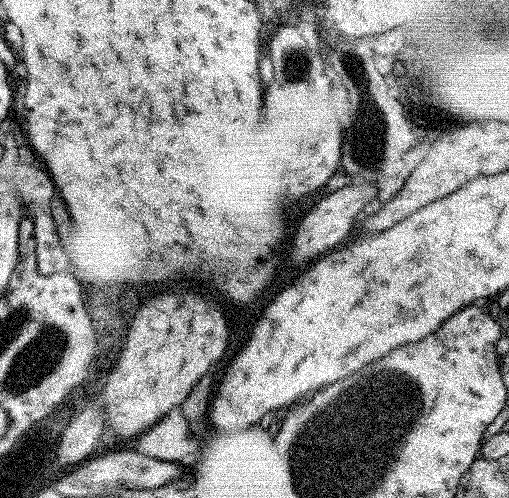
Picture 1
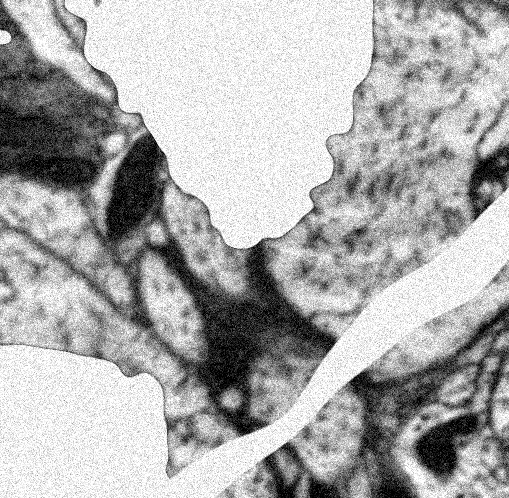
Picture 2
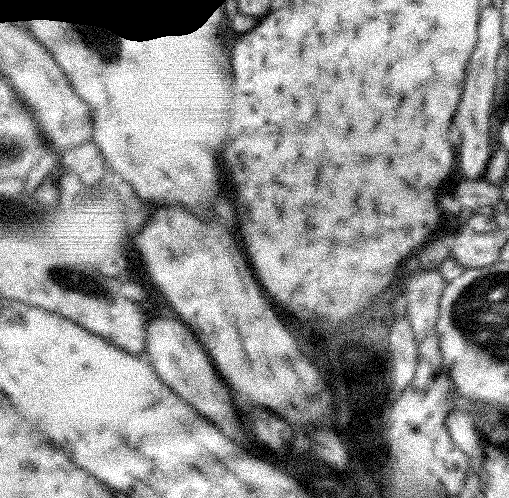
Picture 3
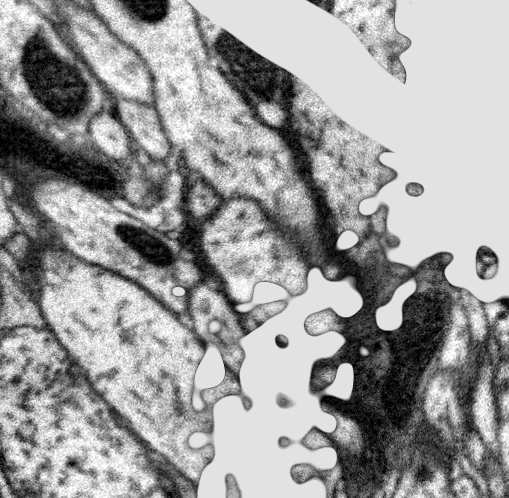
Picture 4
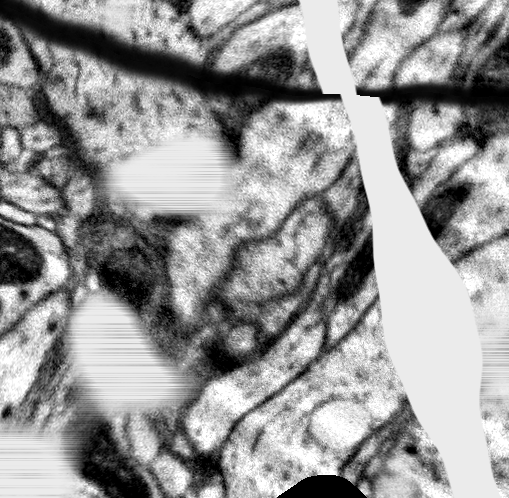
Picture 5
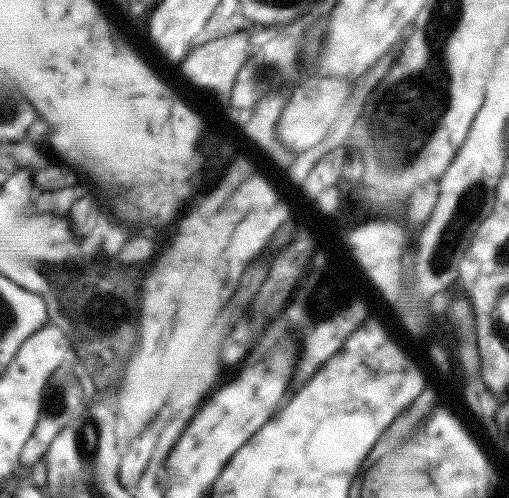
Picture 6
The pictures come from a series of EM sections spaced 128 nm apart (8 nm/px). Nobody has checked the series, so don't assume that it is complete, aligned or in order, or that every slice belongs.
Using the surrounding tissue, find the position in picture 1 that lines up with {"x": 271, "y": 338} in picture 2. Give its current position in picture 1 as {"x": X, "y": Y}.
{"x": 214, "y": 261}

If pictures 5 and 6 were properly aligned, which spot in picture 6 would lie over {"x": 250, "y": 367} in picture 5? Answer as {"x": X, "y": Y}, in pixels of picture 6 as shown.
{"x": 227, "y": 397}

